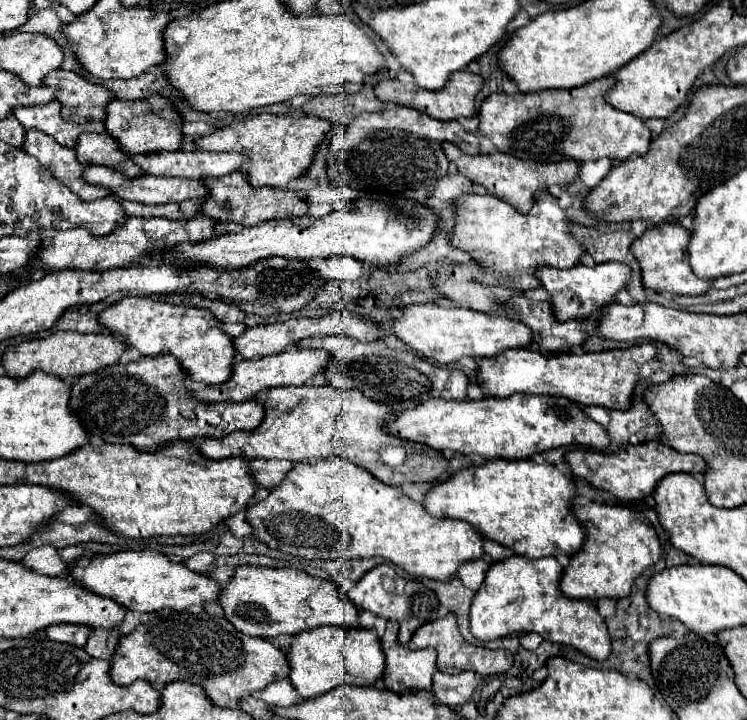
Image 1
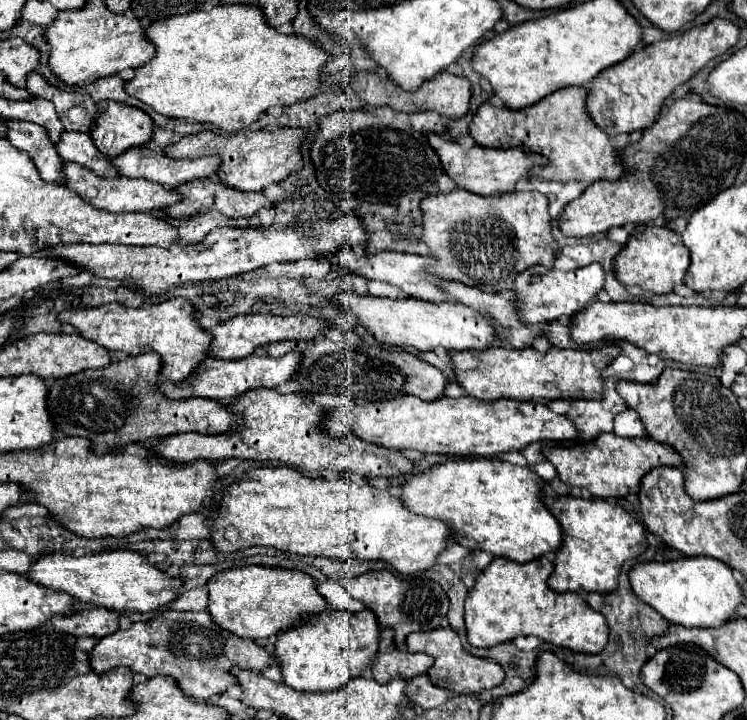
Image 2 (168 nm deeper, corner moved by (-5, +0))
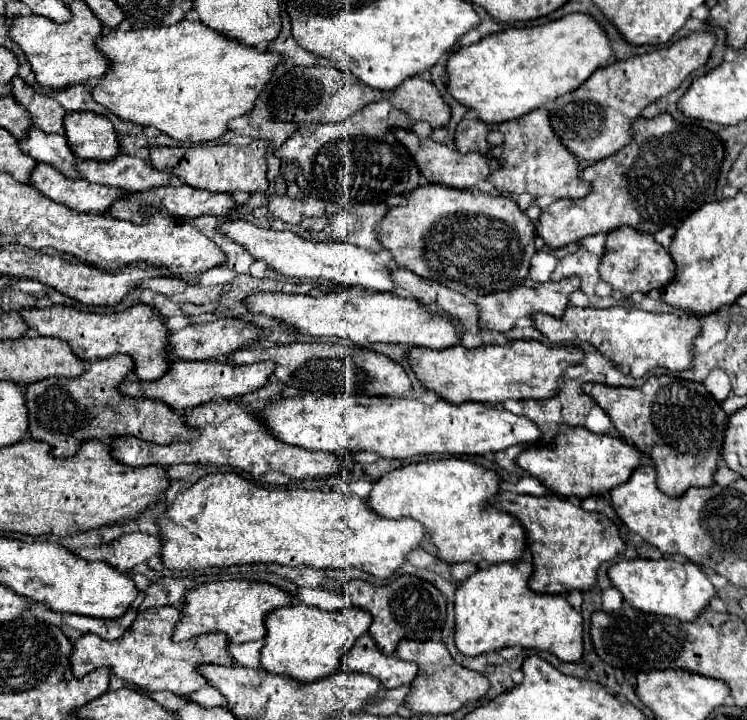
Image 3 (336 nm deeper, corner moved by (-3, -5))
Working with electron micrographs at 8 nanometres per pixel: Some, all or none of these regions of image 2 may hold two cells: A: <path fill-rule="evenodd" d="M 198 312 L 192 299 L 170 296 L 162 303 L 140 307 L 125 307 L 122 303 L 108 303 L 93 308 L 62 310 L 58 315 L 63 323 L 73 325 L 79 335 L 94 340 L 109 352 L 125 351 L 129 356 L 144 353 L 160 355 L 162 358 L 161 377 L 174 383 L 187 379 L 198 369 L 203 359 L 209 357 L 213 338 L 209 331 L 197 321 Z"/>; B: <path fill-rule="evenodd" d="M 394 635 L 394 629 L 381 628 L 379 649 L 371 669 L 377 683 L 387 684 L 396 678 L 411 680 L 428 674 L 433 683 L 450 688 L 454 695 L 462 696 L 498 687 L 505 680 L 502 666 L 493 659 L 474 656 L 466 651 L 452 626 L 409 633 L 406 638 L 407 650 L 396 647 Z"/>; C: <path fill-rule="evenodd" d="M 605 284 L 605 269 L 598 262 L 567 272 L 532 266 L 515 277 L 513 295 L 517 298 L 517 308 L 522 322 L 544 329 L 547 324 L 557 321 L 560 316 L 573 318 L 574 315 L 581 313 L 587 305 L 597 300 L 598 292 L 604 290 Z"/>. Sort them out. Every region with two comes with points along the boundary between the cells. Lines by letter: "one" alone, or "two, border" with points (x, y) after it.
A: one
B: two, border (407, 651), (426, 652), (432, 657), (433, 662), (428, 668), (427, 673)
C: one

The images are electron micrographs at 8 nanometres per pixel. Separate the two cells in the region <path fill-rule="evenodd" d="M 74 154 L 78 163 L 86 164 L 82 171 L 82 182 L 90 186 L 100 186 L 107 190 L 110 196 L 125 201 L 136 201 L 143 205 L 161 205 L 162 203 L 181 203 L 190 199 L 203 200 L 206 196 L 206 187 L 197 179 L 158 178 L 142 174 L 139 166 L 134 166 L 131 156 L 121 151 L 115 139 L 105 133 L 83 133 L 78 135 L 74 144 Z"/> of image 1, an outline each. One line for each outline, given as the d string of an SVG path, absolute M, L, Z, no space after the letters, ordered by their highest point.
M83 133L74 144L78 163L86 166L105 166L129 178L139 177L142 169L134 166L131 156L121 151L115 139L105 133Z
M85 166L81 174L82 182L90 186L100 186L107 190L110 196L125 201L136 201L143 205L161 205L162 203L181 203L190 199L203 200L206 196L206 187L197 179L158 178L156 176L141 174L139 177L129 178L121 172L105 166Z

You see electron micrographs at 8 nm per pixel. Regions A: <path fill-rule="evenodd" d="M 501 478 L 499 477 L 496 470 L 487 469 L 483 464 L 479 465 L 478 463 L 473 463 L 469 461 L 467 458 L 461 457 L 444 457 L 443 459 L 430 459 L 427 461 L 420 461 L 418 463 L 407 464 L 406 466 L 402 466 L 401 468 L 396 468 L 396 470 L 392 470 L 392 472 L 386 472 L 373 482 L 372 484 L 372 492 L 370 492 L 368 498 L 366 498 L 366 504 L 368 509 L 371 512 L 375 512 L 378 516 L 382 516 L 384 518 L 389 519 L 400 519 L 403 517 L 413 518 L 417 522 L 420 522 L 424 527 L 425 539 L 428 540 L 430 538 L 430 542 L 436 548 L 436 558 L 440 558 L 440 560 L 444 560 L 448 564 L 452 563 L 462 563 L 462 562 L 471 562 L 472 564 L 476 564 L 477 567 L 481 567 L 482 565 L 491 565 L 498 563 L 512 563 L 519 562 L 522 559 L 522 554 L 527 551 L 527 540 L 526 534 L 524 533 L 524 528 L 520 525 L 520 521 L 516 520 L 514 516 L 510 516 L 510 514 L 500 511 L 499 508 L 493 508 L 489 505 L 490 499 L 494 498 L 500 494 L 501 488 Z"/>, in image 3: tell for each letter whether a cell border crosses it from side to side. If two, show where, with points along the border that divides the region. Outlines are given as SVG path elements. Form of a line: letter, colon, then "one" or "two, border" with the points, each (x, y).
A: one

